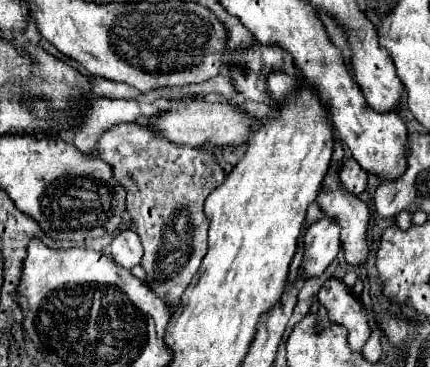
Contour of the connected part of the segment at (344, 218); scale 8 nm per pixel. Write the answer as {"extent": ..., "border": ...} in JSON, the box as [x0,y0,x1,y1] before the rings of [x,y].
{"extent":[317,142,369,264],"border":[[[335,142],[335,152],[333,152],[333,164],[323,180],[323,188],[317,196],[317,202],[321,206],[321,210],[335,218],[341,226],[341,244],[343,244],[343,252],[345,252],[345,260],[349,264],[365,264],[367,256],[369,256],[369,246],[367,246],[367,224],[369,224],[369,208],[365,202],[361,202],[357,196],[353,196],[351,192],[347,192],[341,182],[339,182],[339,176],[337,176],[337,170],[341,166],[341,160],[343,160],[343,148],[339,142]]]}

